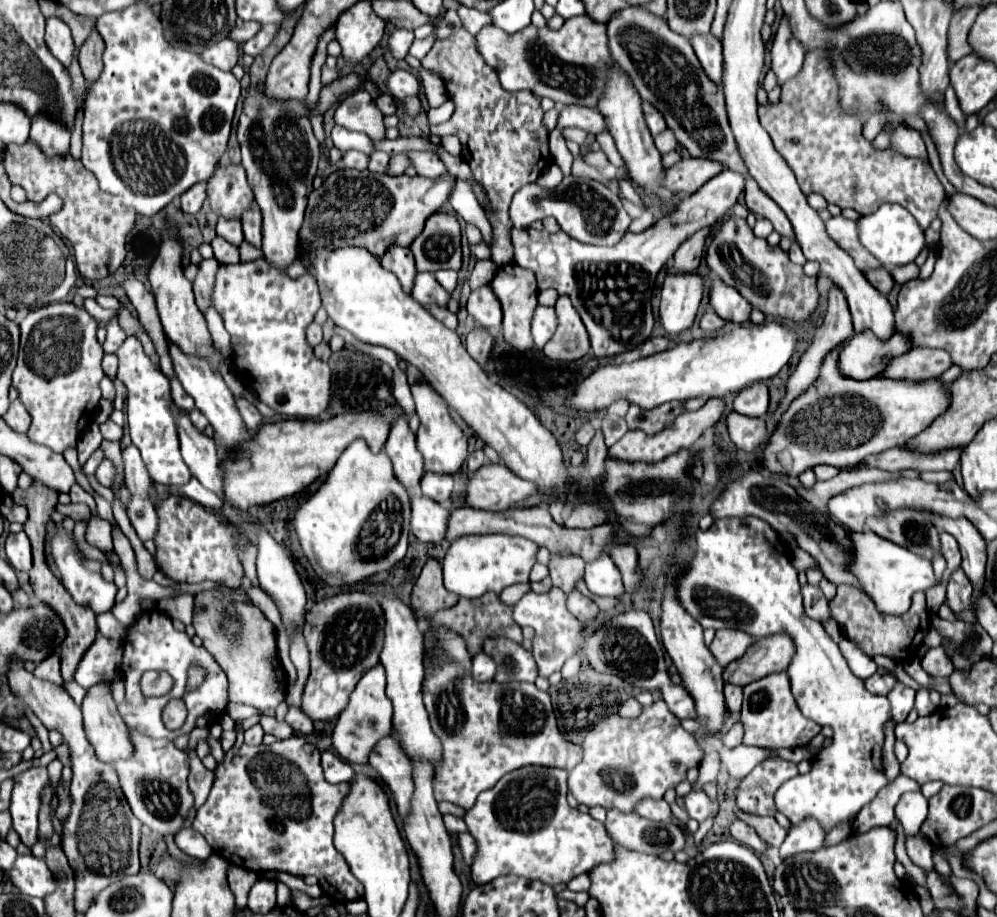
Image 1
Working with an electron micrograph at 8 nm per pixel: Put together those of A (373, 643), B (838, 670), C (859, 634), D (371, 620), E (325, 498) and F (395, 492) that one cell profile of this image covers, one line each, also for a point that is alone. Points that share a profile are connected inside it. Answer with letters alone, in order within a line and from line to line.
A D
B
C
E F

